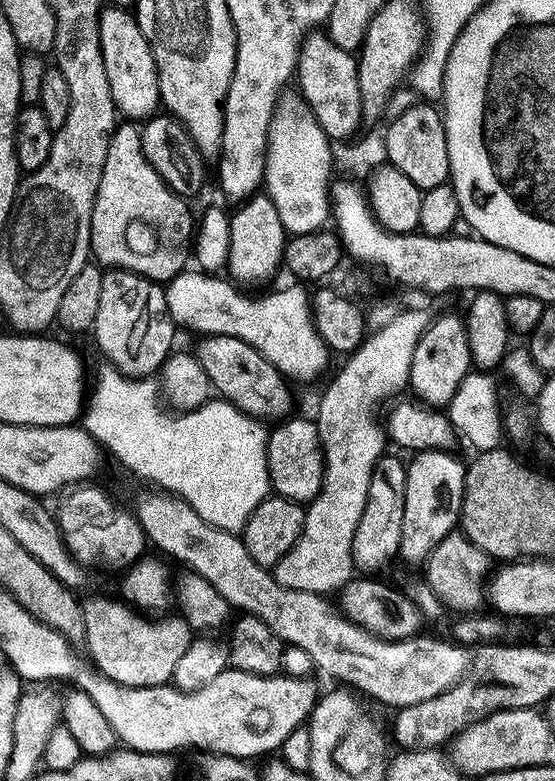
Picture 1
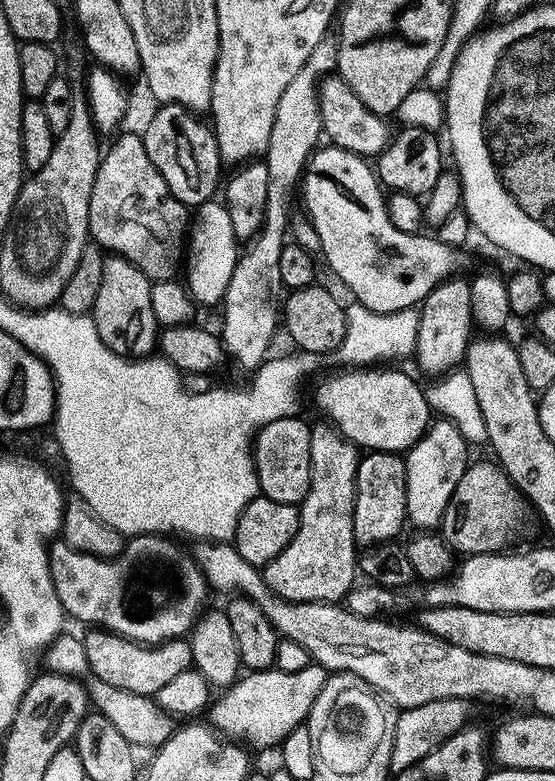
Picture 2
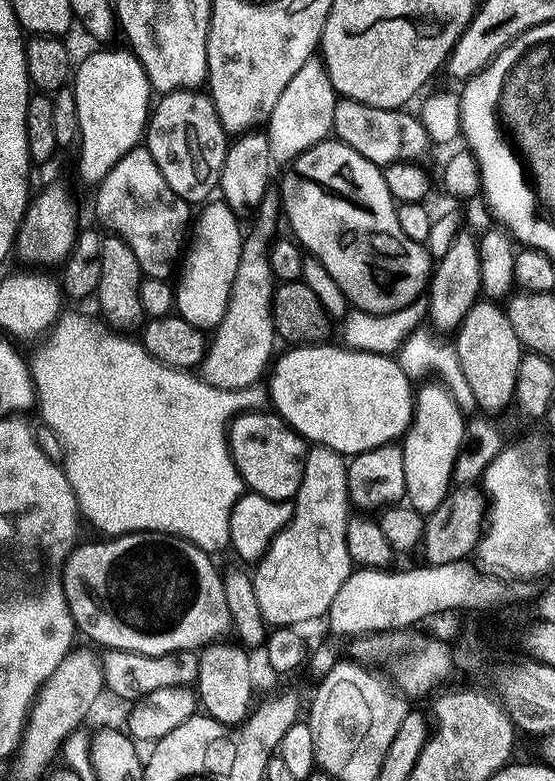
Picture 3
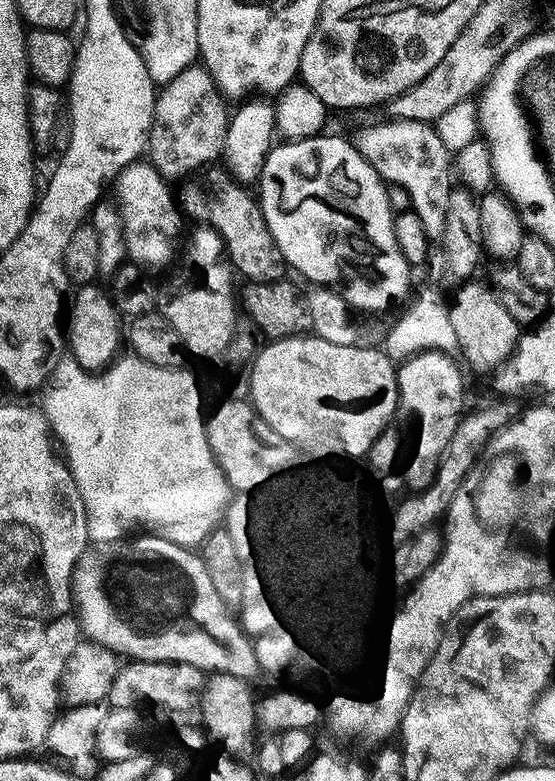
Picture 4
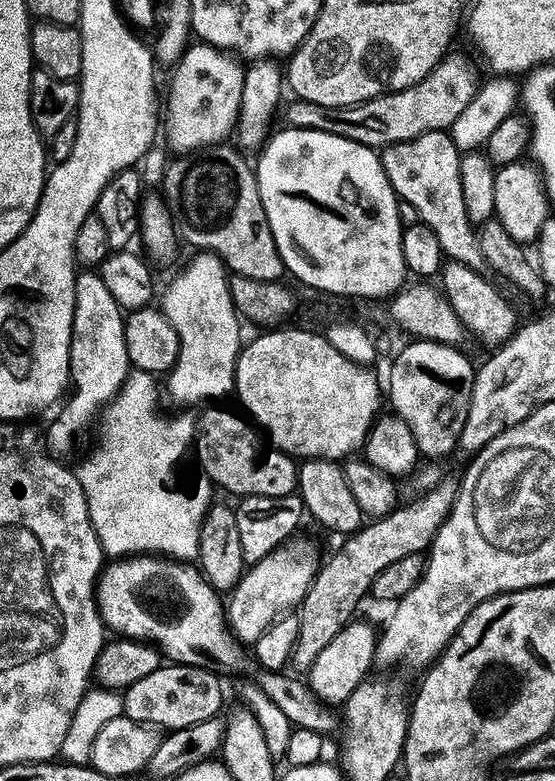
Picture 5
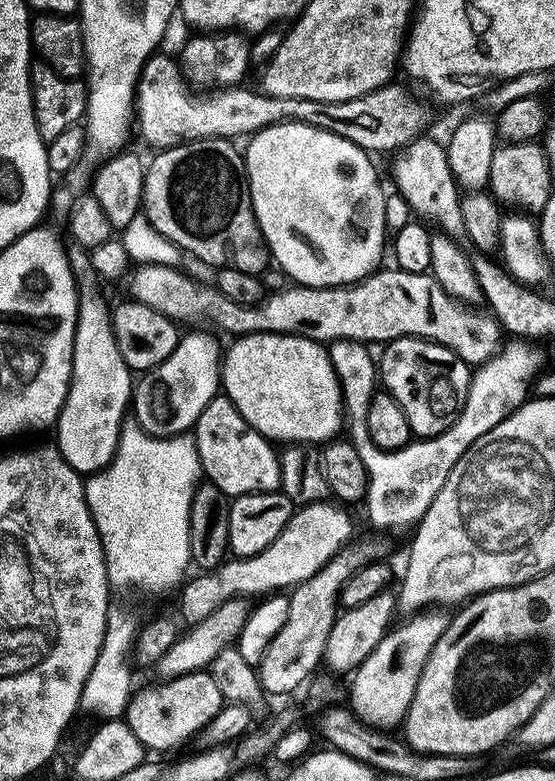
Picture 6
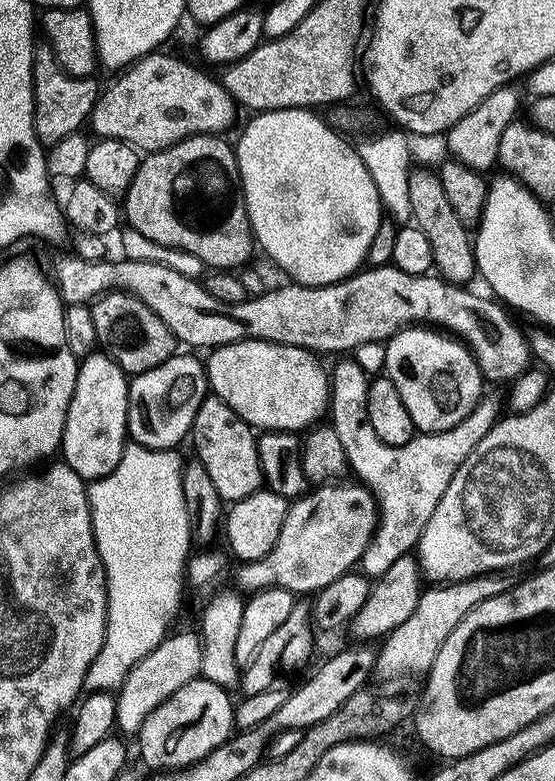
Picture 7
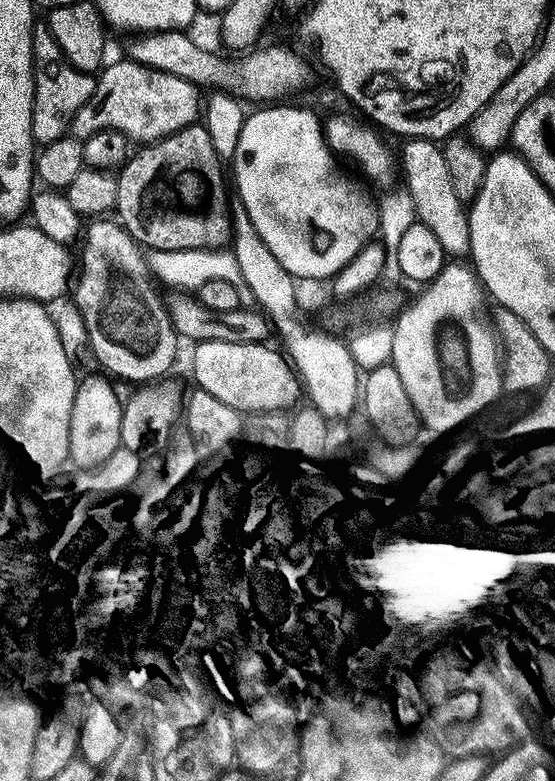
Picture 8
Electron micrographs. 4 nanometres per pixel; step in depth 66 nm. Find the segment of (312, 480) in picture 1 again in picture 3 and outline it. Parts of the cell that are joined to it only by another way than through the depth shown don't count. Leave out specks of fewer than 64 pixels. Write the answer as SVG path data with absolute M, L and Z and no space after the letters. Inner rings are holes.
M268 410L237 416L228 430L228 448L248 492L257 492L274 502L295 501L298 490L302 490L310 445L281 416Z

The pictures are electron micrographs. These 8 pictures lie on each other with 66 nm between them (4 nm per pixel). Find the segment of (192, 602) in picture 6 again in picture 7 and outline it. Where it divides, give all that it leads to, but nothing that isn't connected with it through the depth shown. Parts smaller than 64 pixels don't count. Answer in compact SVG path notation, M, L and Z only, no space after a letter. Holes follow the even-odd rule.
M328 482L317 487L317 492L309 491L297 499L286 514L286 526L282 526L278 546L258 562L241 563L235 587L244 594L281 588L296 593L297 597L308 598L353 571L363 561L380 527L380 509L376 497L365 485L348 483Z

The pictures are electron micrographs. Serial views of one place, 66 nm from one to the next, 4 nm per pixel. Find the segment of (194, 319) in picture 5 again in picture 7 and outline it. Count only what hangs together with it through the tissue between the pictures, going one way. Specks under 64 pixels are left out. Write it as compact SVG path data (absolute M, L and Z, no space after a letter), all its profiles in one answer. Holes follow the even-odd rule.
M177 354L160 367L131 379L129 390L128 435L139 448L169 452L191 437L201 404L208 398L207 367L202 360Z

